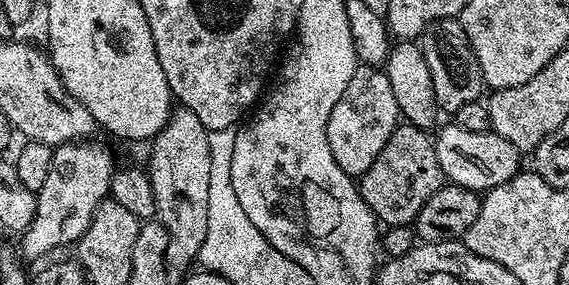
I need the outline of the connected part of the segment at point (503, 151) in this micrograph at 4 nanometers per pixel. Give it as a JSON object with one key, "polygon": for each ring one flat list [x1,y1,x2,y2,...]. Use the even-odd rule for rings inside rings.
{"polygon":[[447,123,442,130,437,130,433,138,436,159,440,159,443,178,449,184,459,185,465,189,485,191,500,187,500,183,506,183,518,172,518,157,520,150,512,147,508,139,504,139,499,133,493,131,464,131,464,127,453,123]]}

